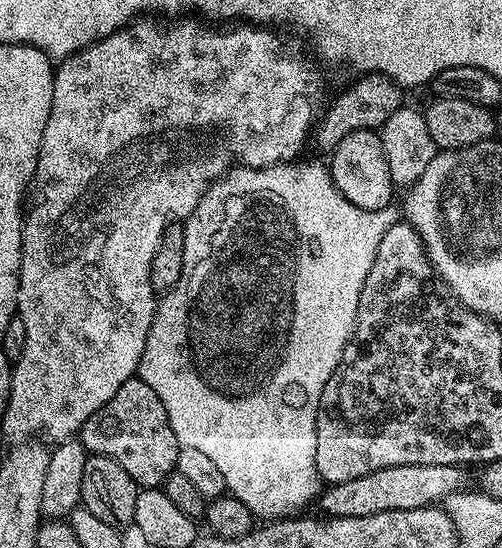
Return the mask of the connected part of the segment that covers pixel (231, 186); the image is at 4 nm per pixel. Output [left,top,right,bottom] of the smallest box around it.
[137,159,396,519]

